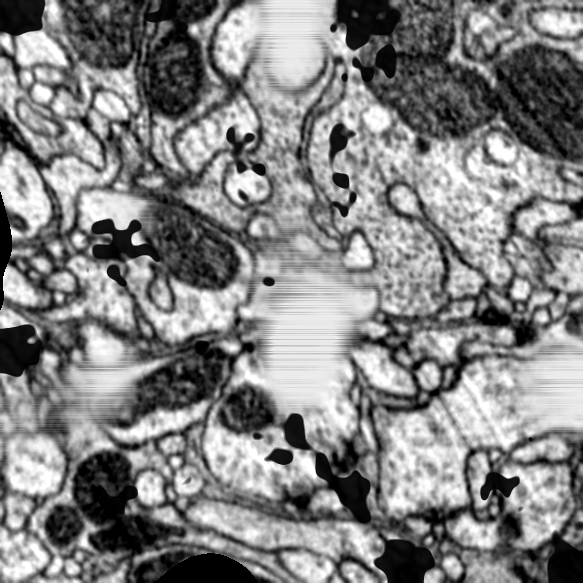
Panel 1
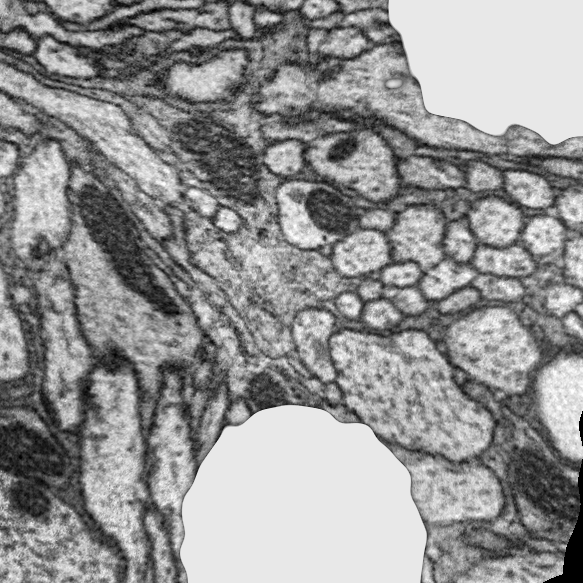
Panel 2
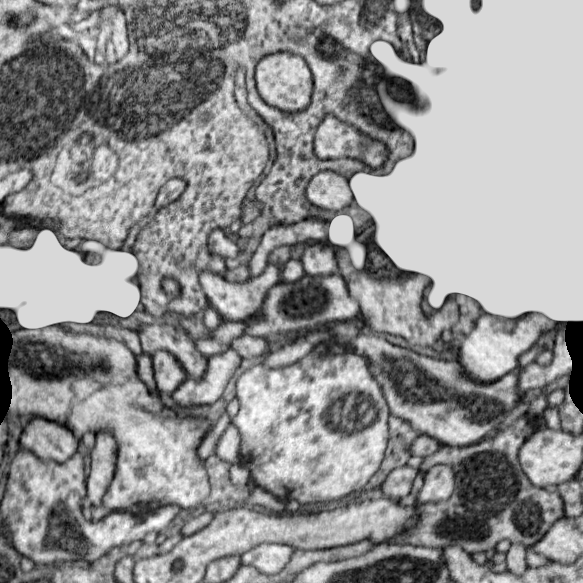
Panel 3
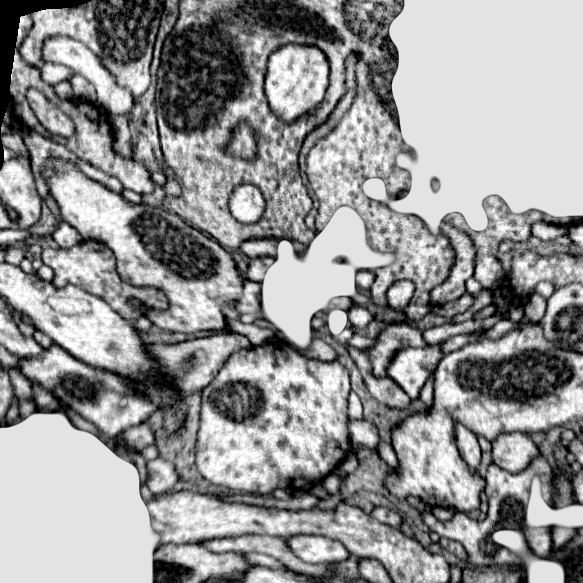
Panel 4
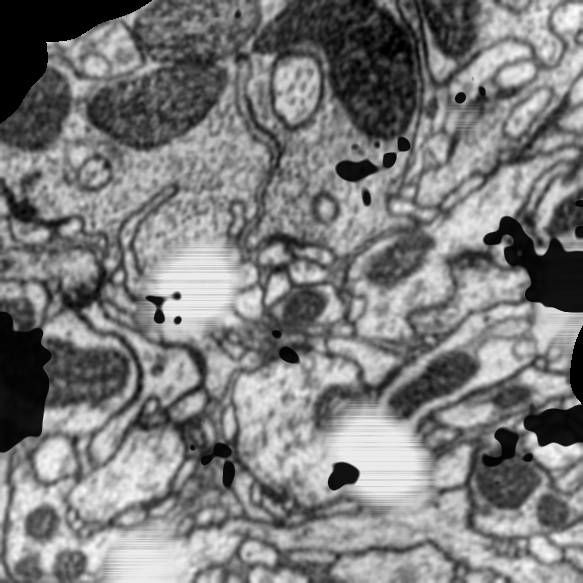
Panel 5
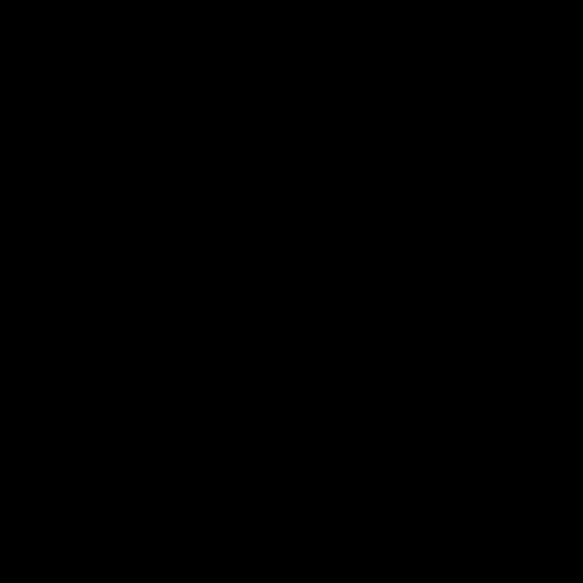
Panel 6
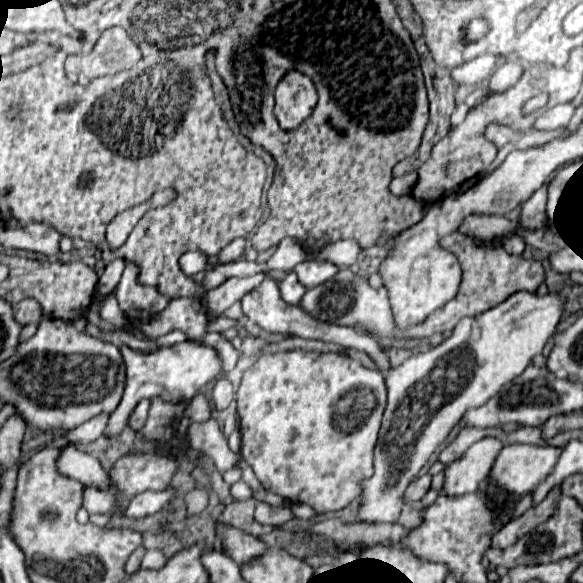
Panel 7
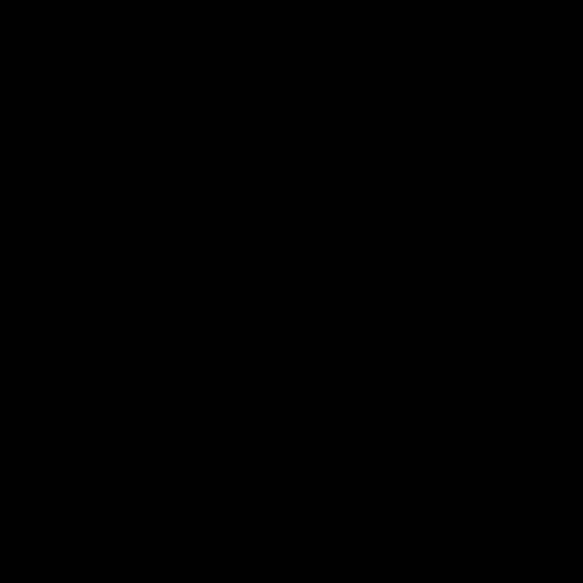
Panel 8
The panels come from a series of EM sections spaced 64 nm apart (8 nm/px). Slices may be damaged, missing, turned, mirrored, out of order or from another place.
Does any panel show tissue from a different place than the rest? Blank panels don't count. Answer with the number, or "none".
2

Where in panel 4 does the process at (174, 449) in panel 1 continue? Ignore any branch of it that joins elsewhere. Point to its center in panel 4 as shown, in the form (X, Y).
(141, 437)

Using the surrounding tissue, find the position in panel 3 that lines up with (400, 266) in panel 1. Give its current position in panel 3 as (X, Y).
(179, 259)

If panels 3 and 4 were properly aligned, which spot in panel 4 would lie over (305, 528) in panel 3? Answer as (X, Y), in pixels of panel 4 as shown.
(259, 514)

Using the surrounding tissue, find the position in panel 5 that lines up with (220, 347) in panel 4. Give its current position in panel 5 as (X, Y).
(356, 353)

